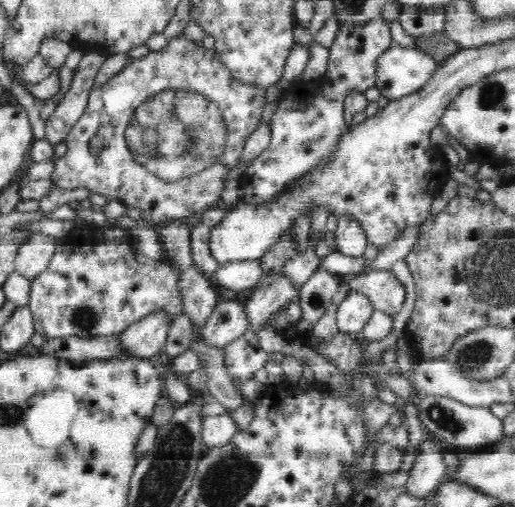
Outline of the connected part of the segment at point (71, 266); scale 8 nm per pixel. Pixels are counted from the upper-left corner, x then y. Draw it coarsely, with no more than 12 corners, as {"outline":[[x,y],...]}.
{"outline":[[123,241],[59,244],[35,331],[113,337],[185,312],[179,271]]}

